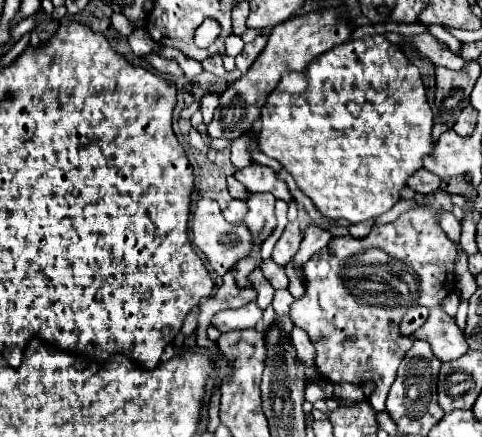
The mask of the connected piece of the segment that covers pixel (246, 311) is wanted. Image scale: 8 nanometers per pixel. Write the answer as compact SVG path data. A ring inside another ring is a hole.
M249 302L241 308L235 308L235 310L221 310L213 316L211 324L217 326L221 332L227 332L227 330L245 330L245 328L253 328L263 316L263 310L255 304L255 302Z

